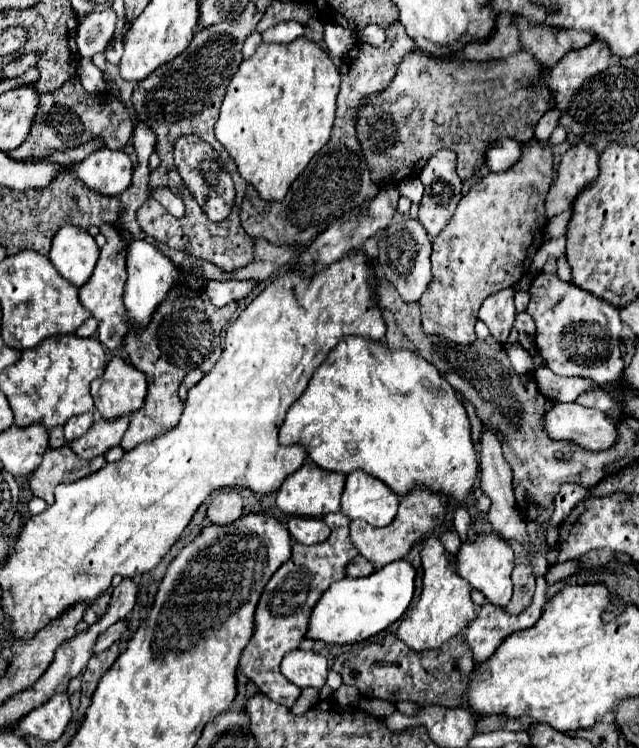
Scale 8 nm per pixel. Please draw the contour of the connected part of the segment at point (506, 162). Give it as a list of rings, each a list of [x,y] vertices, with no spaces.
[[[499,138],[485,152],[485,166],[491,172],[505,172],[517,162],[519,156],[521,156],[521,144],[517,140]]]

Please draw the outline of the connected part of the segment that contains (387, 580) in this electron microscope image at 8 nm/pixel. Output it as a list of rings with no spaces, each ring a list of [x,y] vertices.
[[[393,562],[385,568],[373,572],[365,578],[345,578],[337,584],[331,584],[317,602],[317,608],[311,612],[307,636],[311,640],[321,640],[325,644],[355,644],[363,642],[393,622],[397,622],[403,612],[407,610],[411,598],[413,598],[413,586],[415,582],[415,568],[405,562]]]

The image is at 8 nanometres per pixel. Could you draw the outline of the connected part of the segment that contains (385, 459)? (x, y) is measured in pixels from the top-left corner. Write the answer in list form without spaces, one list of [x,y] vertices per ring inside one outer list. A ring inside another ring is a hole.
[[[361,336],[343,338],[315,370],[307,390],[289,408],[279,430],[279,442],[285,446],[301,444],[307,456],[323,470],[343,474],[363,470],[385,482],[397,496],[403,496],[413,486],[425,486],[437,494],[465,500],[477,476],[469,418],[461,398],[453,392],[449,382],[441,380],[437,368],[421,356],[393,350]]]

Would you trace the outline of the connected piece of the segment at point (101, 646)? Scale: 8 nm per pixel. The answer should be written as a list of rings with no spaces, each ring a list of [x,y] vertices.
[[[121,620],[121,622],[117,622],[117,624],[113,624],[113,626],[109,626],[105,632],[101,632],[99,634],[99,638],[97,638],[97,644],[95,644],[95,648],[93,648],[93,652],[95,654],[99,654],[99,652],[103,652],[103,650],[107,650],[123,632],[125,632],[125,626],[127,626],[127,620]]]

